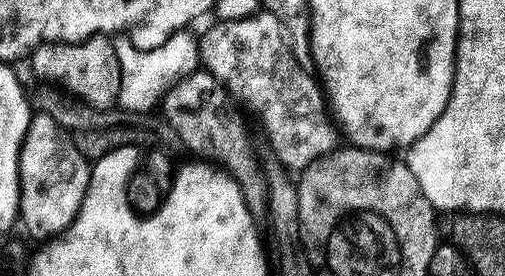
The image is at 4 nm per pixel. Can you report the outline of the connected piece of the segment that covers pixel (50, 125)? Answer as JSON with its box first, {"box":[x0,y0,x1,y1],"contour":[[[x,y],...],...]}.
{"box":[19,112,90,239],"contour":[[[36,112],[28,125],[24,144],[20,149],[20,217],[19,221],[36,238],[55,239],[63,235],[78,216],[82,200],[86,196],[90,162],[78,152],[73,135],[60,126],[48,114]]]}

